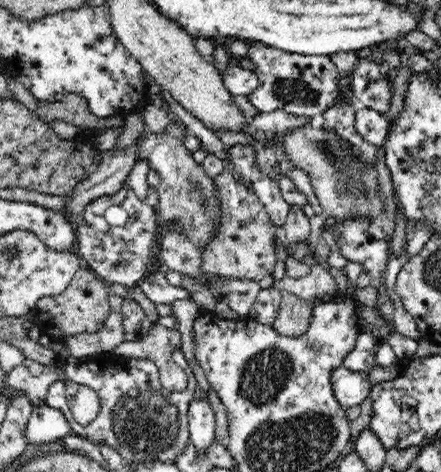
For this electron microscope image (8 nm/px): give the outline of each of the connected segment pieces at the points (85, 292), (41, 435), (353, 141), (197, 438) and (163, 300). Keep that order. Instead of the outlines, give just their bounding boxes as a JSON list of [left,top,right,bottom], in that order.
[[32,269,110,341],[23,405,71,446],[322,77,378,165],[187,398,215,454],[138,271,191,305]]

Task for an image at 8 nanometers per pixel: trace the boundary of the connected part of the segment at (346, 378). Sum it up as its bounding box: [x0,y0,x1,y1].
[330,366,373,409]

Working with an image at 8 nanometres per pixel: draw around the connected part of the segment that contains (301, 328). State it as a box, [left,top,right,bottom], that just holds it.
[271,292,322,337]

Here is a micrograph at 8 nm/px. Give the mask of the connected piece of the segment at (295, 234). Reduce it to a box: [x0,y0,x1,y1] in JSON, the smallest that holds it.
[200,170,311,281]

